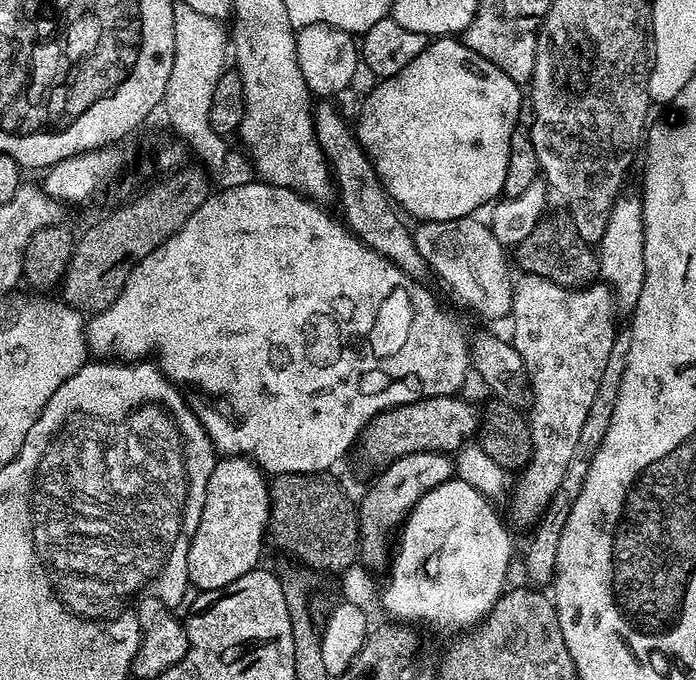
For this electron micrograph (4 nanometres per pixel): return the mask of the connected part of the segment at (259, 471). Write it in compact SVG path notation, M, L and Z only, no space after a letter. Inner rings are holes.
M221 455L206 482L206 502L202 502L202 518L190 542L188 582L200 592L230 586L242 574L261 563L260 551L266 548L270 494L269 477L255 460L246 456Z

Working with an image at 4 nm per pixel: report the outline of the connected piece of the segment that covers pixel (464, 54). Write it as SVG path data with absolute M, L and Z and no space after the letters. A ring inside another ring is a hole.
M460 38L433 39L422 50L422 54L418 54L418 58L414 58L414 62L410 62L404 69L398 70L398 74L383 77L377 84L380 85L365 98L364 105L360 108L360 121L355 121L354 131L360 145L364 147L365 154L370 158L380 179L380 184L388 194L388 199L401 213L407 214L409 212L414 218L413 221L416 222L426 220L446 222L454 218L479 213L478 210L483 204L485 206L491 205L503 193L510 138L518 130L516 119L520 116L521 85L515 84L509 76L502 74L502 70L498 70L498 66L486 62L486 58L482 58L482 54L474 54L474 50L466 47L463 39Z

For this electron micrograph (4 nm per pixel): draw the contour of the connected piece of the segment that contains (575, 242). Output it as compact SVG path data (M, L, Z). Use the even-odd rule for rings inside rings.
M567 214L560 216L549 215L547 218L541 219L540 224L530 234L530 238L526 238L520 244L515 245L516 260L514 256L514 264L520 267L521 273L529 276L541 276L550 282L554 282L563 288L582 289L587 288L593 283L598 276L598 256L594 251L593 245L582 242L582 238L578 238L578 230L574 226L574 222Z

